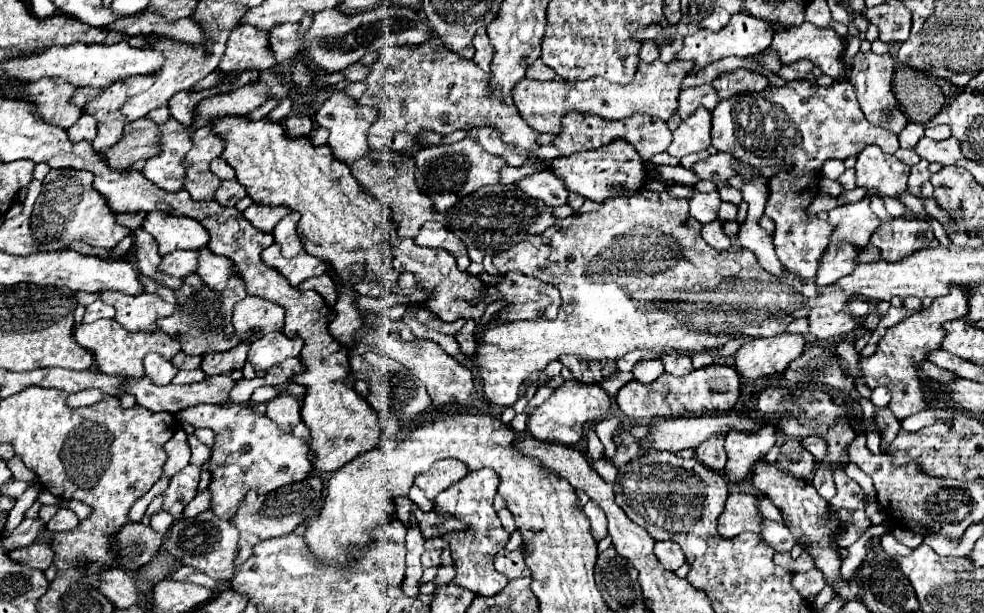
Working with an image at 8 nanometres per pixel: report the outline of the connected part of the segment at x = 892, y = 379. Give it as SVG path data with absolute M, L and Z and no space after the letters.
M951 287L949 295L937 297L929 307L913 313L911 317L903 319L901 323L887 329L887 333L877 343L877 351L871 357L859 359L861 379L869 389L875 387L887 387L891 391L891 403L889 409L895 413L895 417L901 421L921 409L927 409L929 391L923 389L923 381L919 377L921 363L927 361L927 353L941 349L941 341L945 337L943 323L965 317L967 315L967 295L961 291L961 287Z

